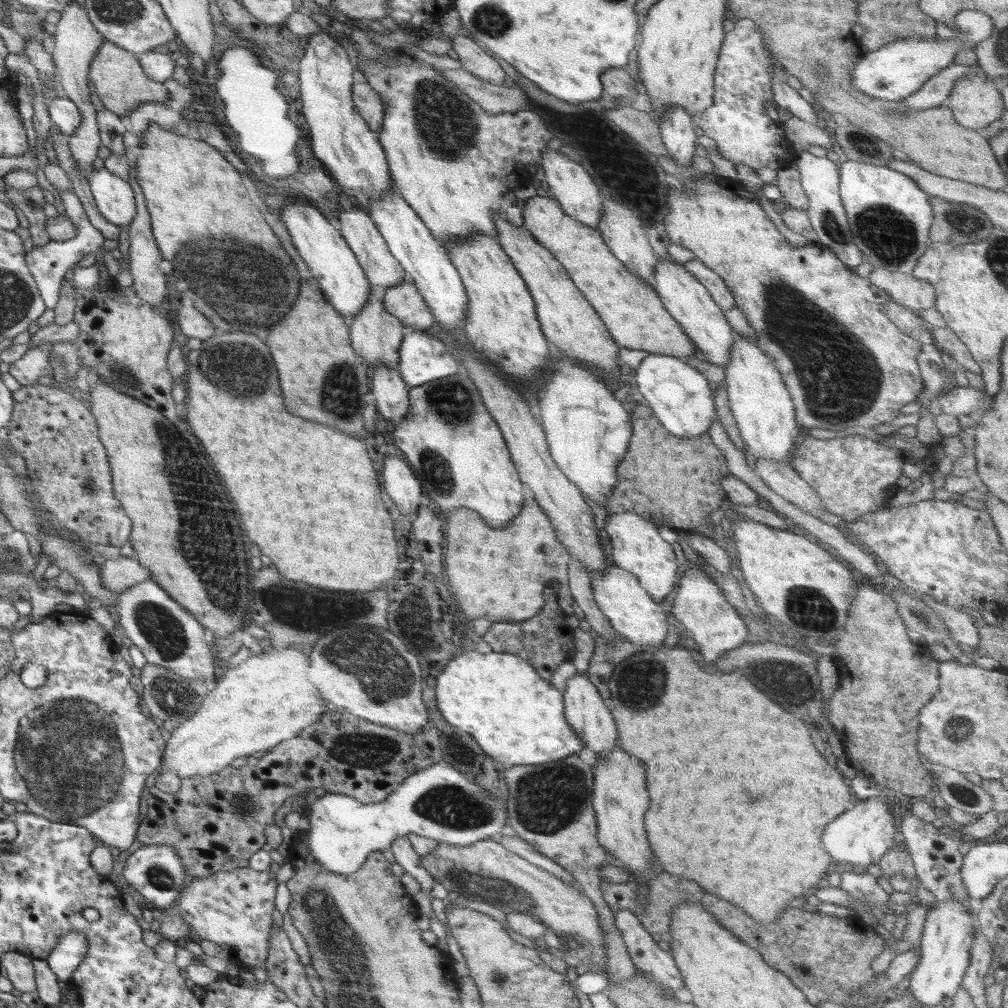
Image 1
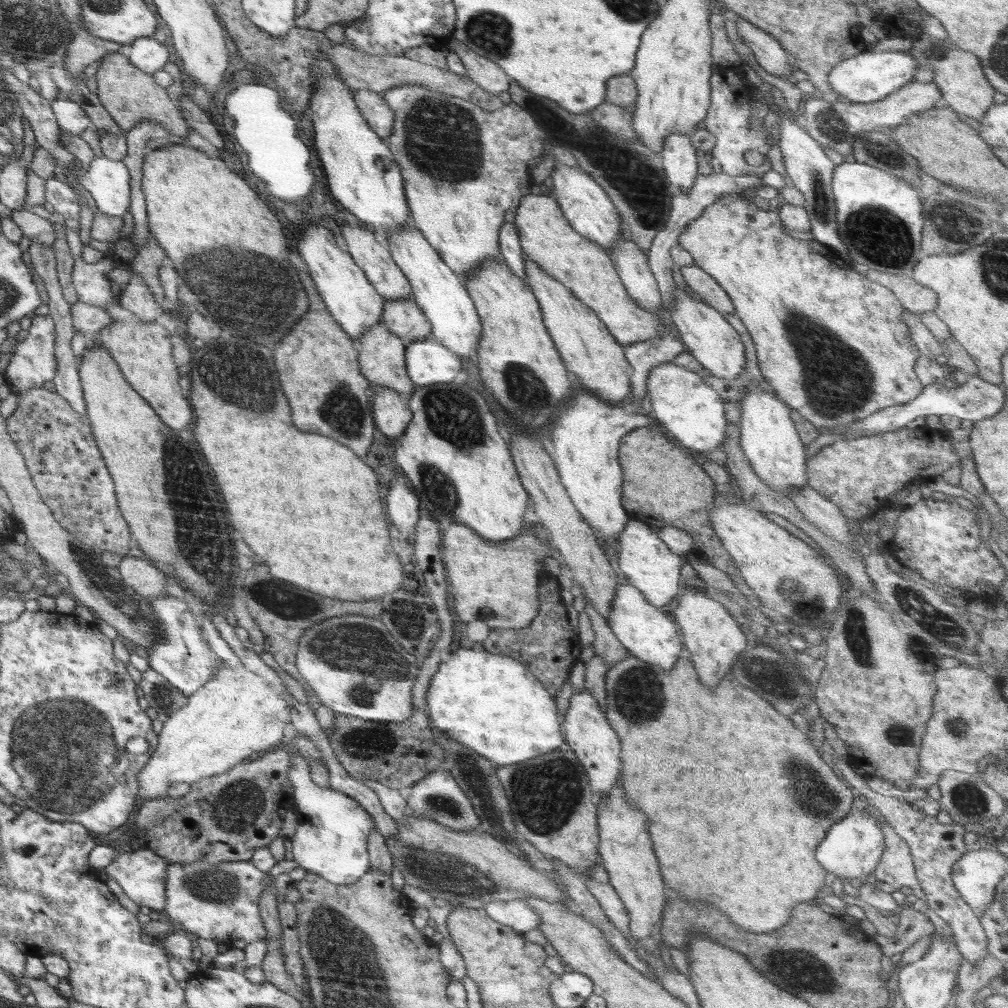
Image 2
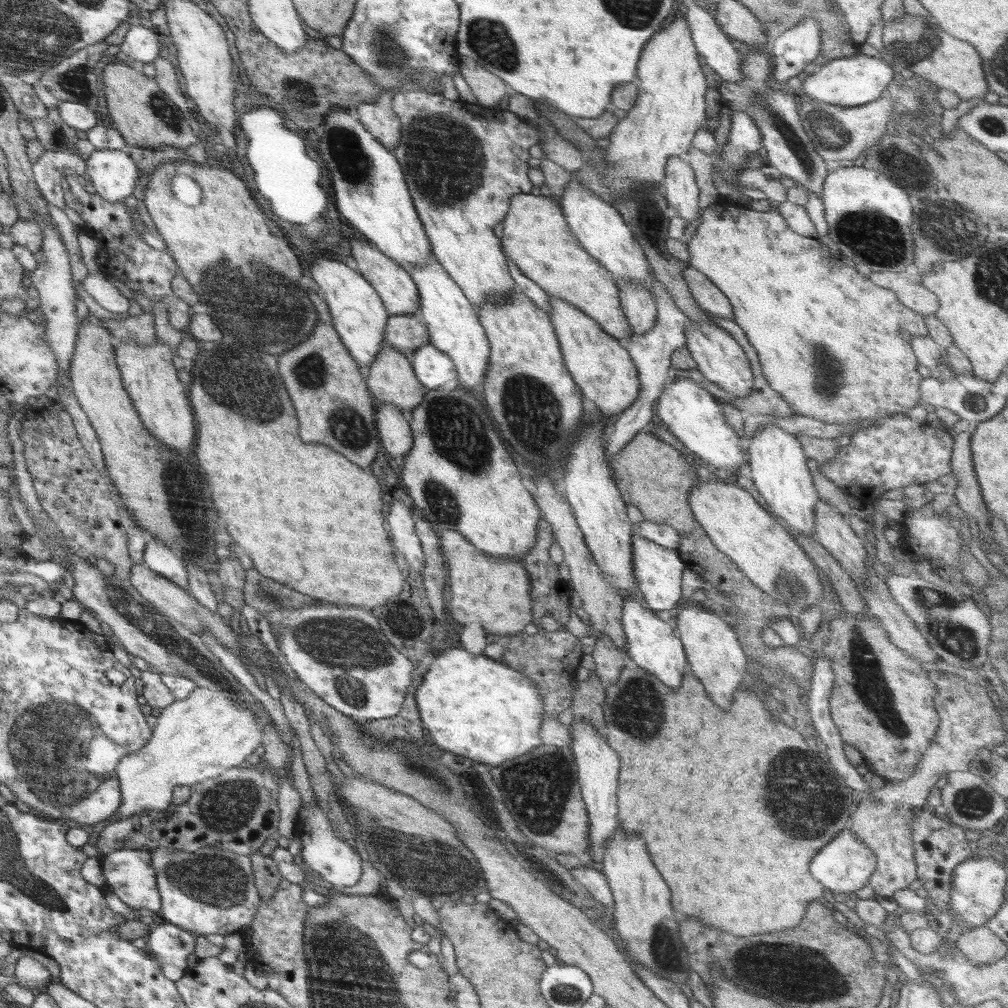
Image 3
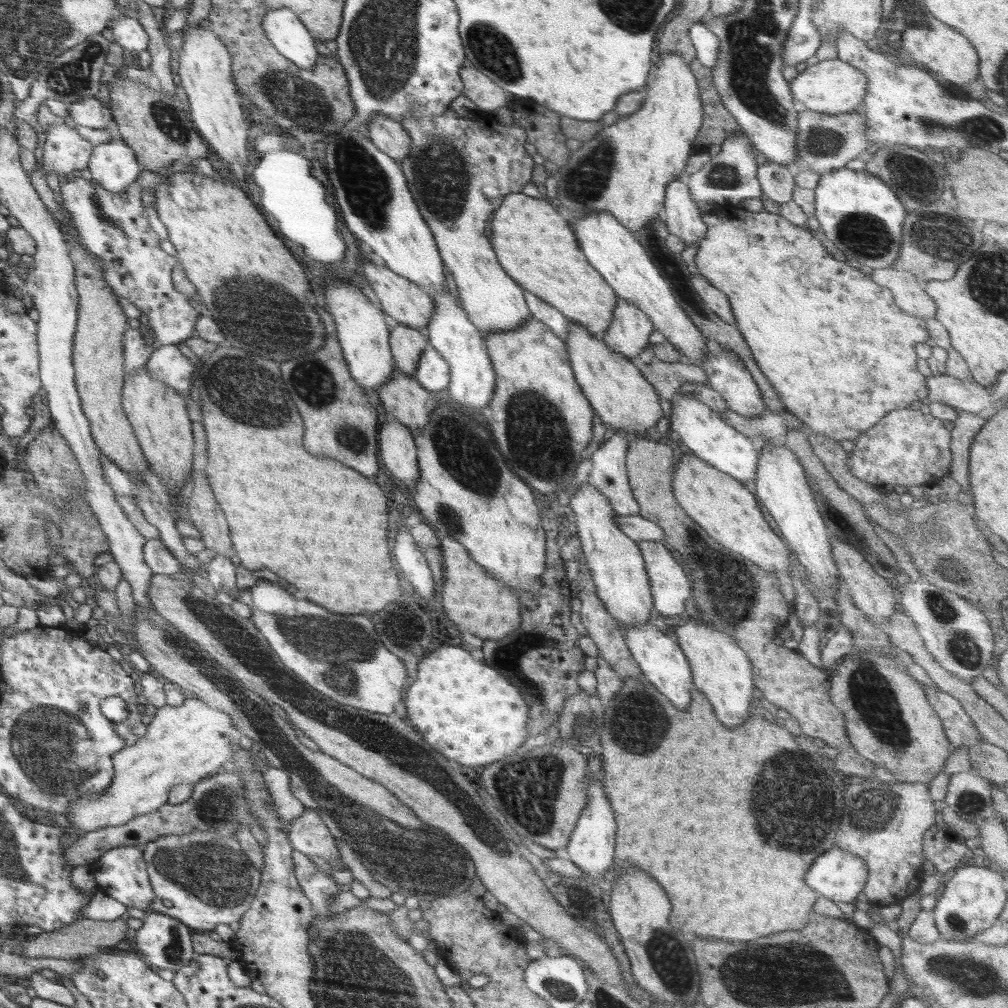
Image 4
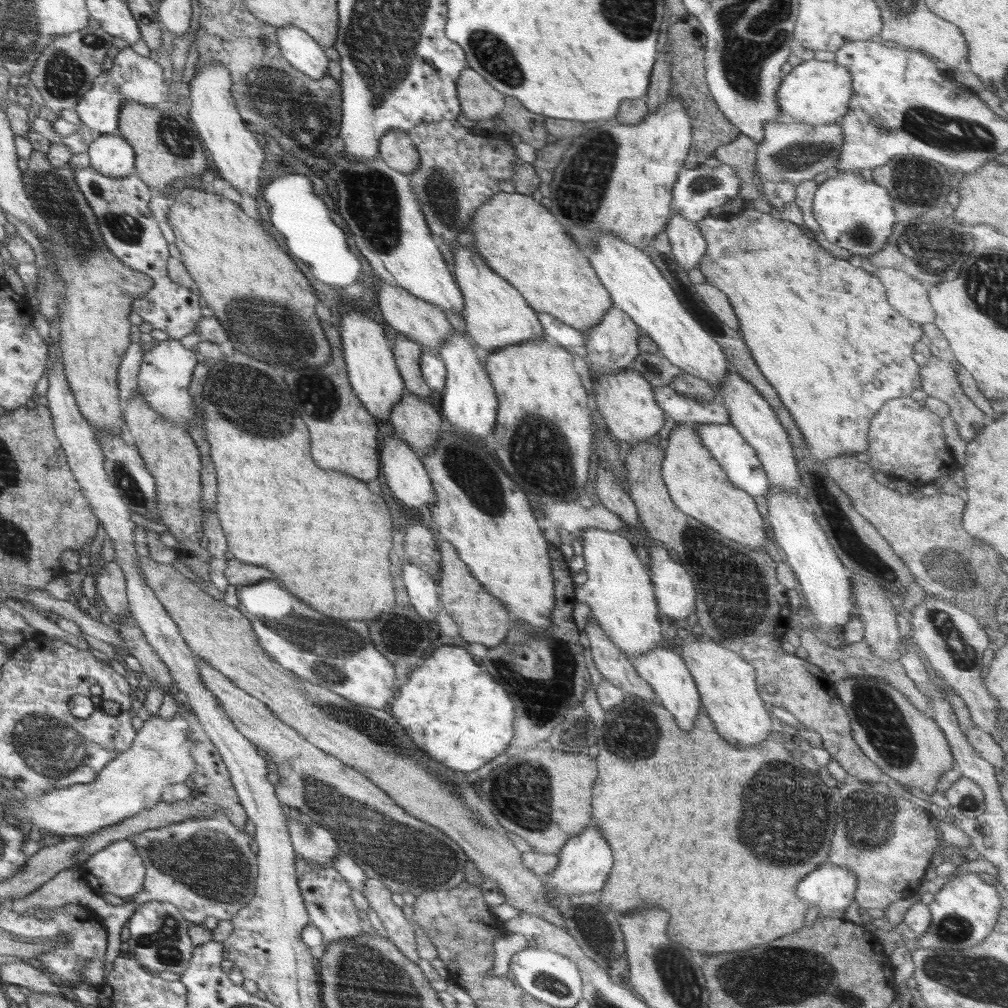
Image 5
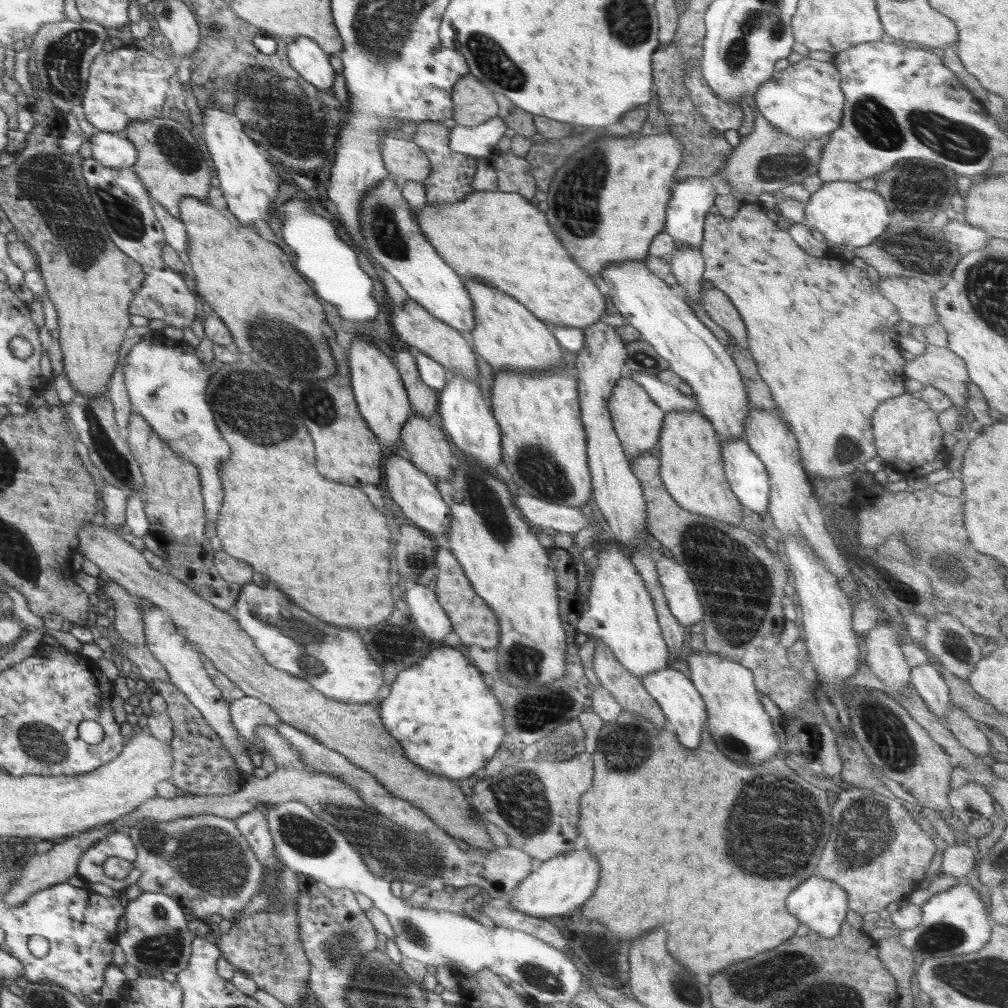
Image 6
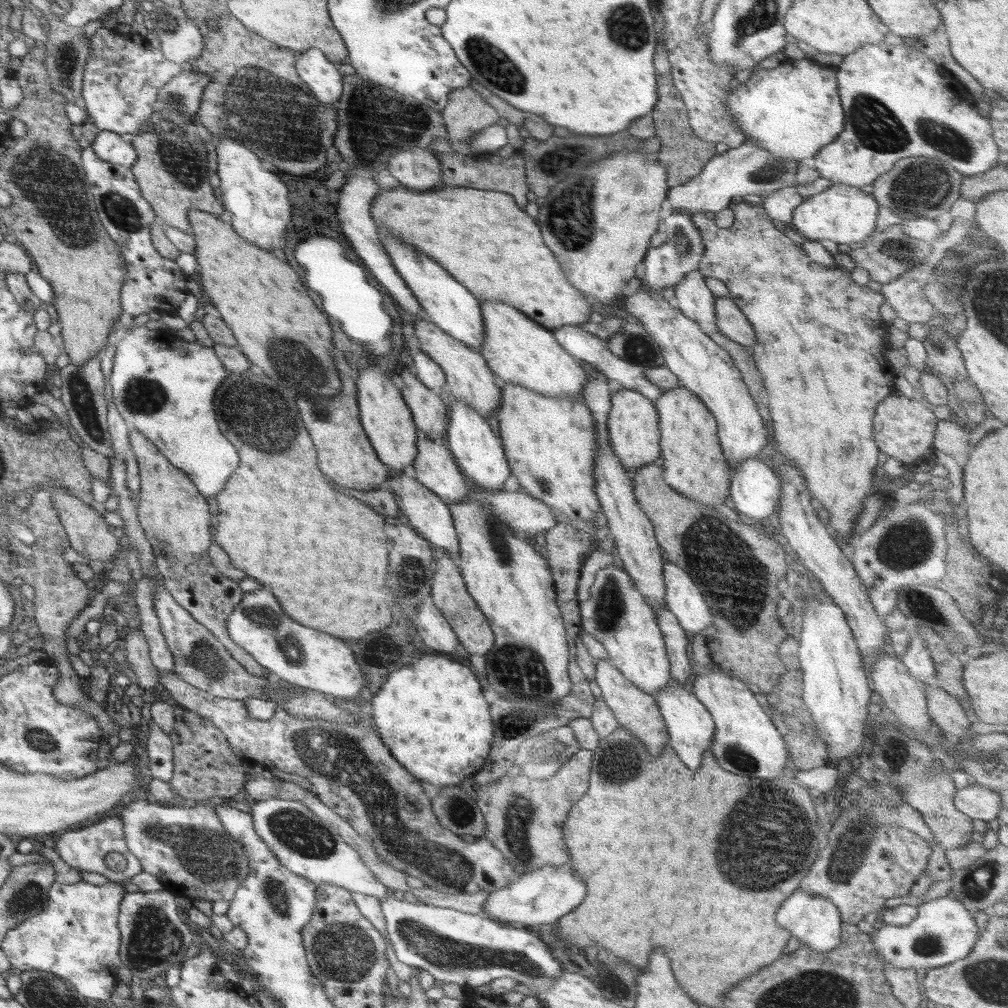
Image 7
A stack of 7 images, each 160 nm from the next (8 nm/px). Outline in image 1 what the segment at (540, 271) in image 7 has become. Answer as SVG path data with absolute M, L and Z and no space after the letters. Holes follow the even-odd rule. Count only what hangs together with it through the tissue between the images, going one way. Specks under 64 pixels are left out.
M534 196L524 202L523 227L535 236L535 239L544 245L560 261L566 269L568 276L574 281L574 286L580 290L585 300L588 300L599 317L604 321L608 332L614 342L622 348L638 349L650 353L675 356L683 359L688 356L698 356L695 344L692 339L683 331L683 328L676 322L676 319L666 310L664 303L660 301L654 286L650 288L649 282L642 280L639 276L632 274L618 260L608 245L604 242L602 235L597 230L584 226L578 220L564 214L559 202L548 197Z

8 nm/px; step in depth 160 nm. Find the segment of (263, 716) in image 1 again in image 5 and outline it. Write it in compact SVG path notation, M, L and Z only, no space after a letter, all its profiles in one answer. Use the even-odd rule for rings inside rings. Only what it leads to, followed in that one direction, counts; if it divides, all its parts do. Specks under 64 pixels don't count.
M180 714L174 716L172 720L162 720L154 715L150 720L146 720L136 735L136 740L131 747L122 754L116 756L114 760L100 772L94 783L76 784L66 790L56 790L39 794L39 796L28 795L26 801L12 801L12 814L18 817L18 822L36 824L39 834L45 836L62 837L64 835L83 835L98 831L103 827L118 824L130 816L134 816L156 806L161 802L162 793L166 786L177 783L188 783L192 773L196 771L197 764L191 755L191 740L189 739L189 723Z

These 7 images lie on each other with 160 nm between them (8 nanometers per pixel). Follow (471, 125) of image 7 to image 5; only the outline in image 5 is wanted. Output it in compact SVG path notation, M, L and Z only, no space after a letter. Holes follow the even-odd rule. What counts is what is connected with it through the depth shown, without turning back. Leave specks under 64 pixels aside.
M465 68L457 80L457 95L461 113L468 120L481 121L498 115L504 106L504 97L492 88L475 70Z

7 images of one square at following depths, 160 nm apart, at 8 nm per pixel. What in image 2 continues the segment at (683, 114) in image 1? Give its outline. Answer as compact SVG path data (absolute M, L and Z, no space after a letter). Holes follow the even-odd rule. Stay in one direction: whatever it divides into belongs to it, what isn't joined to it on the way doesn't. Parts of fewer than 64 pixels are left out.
M674 133L665 138L662 152L660 153L663 170L666 174L668 184L673 188L674 192L686 194L698 176L698 160L697 149L692 146L688 135Z

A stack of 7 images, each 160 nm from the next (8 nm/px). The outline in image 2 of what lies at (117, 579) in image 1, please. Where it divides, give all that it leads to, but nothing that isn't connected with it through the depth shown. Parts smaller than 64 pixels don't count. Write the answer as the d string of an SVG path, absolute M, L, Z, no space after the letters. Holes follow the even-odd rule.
M126 555L117 566L123 583L131 586L144 598L170 595L166 590L166 575L144 559Z

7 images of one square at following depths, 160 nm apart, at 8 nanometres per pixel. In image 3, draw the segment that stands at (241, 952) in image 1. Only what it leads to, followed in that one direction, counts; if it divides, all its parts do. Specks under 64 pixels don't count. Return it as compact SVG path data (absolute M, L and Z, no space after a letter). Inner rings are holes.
M162 846L150 853L162 896L160 913L165 922L200 936L246 933L245 927L250 928L262 900L255 885L249 856L224 849L212 856L210 850L194 853L171 851Z

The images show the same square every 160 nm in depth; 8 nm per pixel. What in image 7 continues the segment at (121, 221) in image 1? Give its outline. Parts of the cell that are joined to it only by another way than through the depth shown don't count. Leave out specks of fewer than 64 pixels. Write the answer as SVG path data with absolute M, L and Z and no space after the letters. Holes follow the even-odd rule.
M102 130L89 145L94 149L96 156L101 160L106 160L113 166L116 164L126 168L132 167L136 163L136 152L132 143L124 142L118 134L108 130Z

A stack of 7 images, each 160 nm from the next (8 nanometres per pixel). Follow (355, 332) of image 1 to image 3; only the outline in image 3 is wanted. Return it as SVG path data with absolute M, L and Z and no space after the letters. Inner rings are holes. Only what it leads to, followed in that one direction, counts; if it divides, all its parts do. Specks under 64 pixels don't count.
M384 342L384 346L380 349L379 354L374 357L371 365L366 368L364 375L369 392L371 392L377 403L395 404L407 415L417 404L420 404L420 401L428 392L428 389L416 378L408 356L398 352L398 350L386 342Z

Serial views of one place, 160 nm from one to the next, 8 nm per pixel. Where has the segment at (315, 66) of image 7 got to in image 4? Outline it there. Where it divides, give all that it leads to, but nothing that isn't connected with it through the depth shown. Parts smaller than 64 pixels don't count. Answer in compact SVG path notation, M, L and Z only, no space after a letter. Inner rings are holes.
M288 7L267 10L263 29L274 48L297 67L310 68L320 56L314 46L315 37Z

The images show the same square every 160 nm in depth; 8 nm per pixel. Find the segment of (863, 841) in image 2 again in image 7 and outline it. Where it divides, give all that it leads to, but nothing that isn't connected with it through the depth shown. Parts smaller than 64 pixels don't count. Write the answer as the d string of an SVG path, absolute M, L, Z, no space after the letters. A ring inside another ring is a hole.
M798 889L780 905L774 920L782 928L788 929L791 936L798 938L801 942L800 946L806 945L817 953L827 953L840 944L843 923L838 911L838 907L831 900Z

